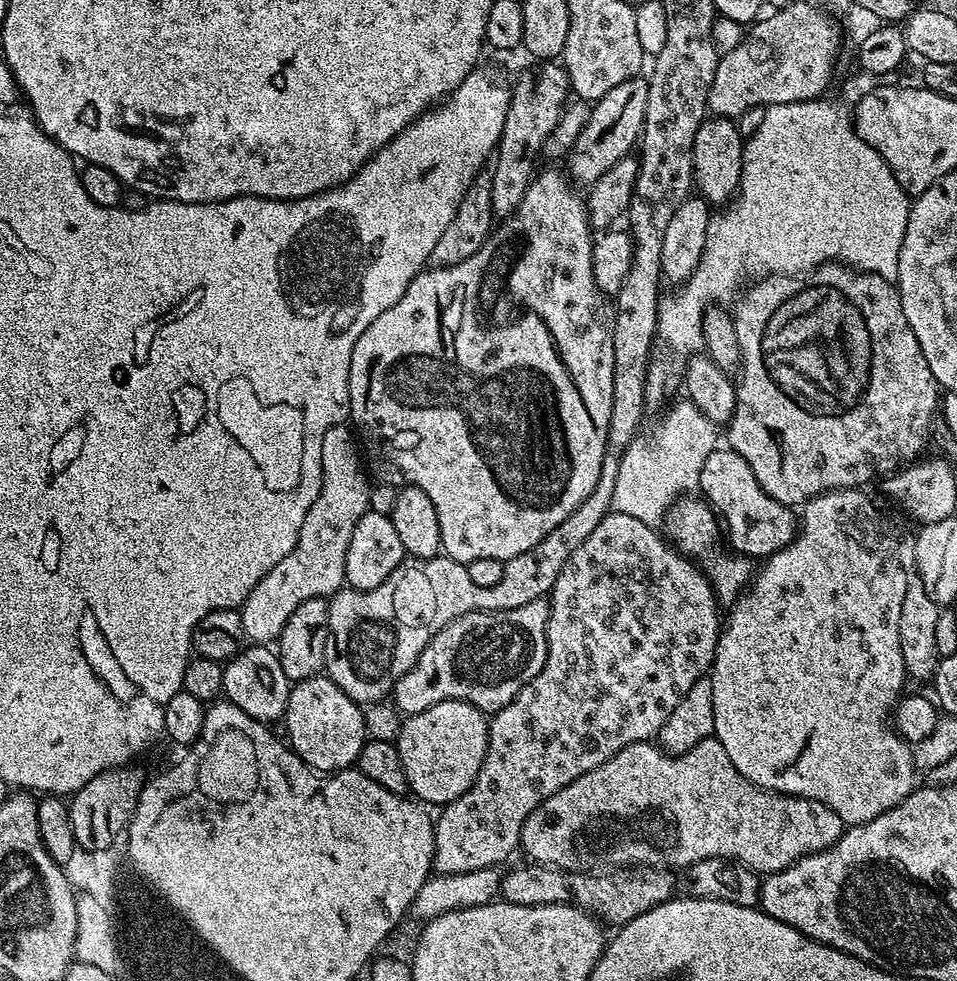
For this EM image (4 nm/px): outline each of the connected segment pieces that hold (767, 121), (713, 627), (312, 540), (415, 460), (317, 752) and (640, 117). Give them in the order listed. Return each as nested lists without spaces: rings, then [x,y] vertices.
[[[866,71],[857,73],[845,82],[840,96],[770,104],[764,108],[762,126],[758,126],[758,130],[754,130],[754,134],[744,142],[742,178],[734,199],[723,205],[717,216],[715,213],[709,219],[700,261],[688,279],[679,285],[680,293],[677,296],[665,295],[659,301],[656,330],[661,337],[703,340],[704,311],[717,302],[731,301],[737,295],[736,287],[743,282],[744,276],[752,282],[773,274],[803,274],[820,264],[839,262],[895,281],[898,250],[902,250],[902,238],[906,234],[910,197],[898,178],[894,178],[890,166],[886,166],[880,155],[858,138],[854,123],[856,103],[861,96],[877,87],[878,80]]]
[[[610,511],[602,522],[590,533],[586,542],[566,558],[566,566],[562,566],[562,574],[558,574],[558,582],[554,582],[548,600],[548,625],[546,626],[546,642],[548,653],[542,670],[505,707],[500,708],[491,717],[488,725],[488,745],[486,754],[482,758],[482,766],[478,770],[478,778],[454,802],[443,805],[439,809],[440,817],[437,815],[434,820],[432,833],[434,834],[434,858],[432,859],[433,869],[442,875],[462,874],[466,871],[482,870],[483,868],[495,868],[502,865],[504,859],[520,848],[520,835],[526,818],[546,798],[558,794],[562,786],[570,786],[574,778],[582,778],[582,774],[590,774],[602,762],[614,758],[618,750],[622,750],[631,744],[643,744],[659,737],[660,728],[674,714],[674,706],[682,702],[686,690],[694,686],[694,682],[705,679],[706,673],[712,667],[712,660],[716,656],[716,643],[720,640],[722,631],[721,605],[716,599],[716,591],[712,589],[708,577],[689,557],[676,551],[675,547],[666,543],[665,537],[653,525],[630,517],[629,514],[622,514]]]
[[[336,424],[322,432],[323,476],[318,498],[306,512],[293,550],[251,588],[241,604],[239,613],[244,635],[251,643],[262,646],[277,641],[290,614],[302,602],[314,597],[331,597],[345,583],[346,550],[349,549],[354,526],[362,514],[369,511],[372,489],[362,466],[355,433],[347,428],[347,425]]]
[[[548,166],[545,172],[537,171],[533,175],[522,202],[518,202],[516,209],[495,225],[492,235],[484,241],[484,245],[477,252],[470,254],[470,258],[466,258],[466,262],[458,262],[456,266],[446,266],[445,268],[428,266],[425,267],[424,271],[419,272],[406,286],[406,294],[402,294],[402,298],[398,298],[398,302],[394,302],[394,306],[390,306],[390,310],[386,310],[383,314],[378,314],[378,318],[368,321],[366,330],[362,330],[362,334],[358,338],[358,342],[354,342],[354,350],[350,354],[348,415],[351,423],[356,423],[354,428],[359,439],[364,444],[365,442],[368,443],[369,450],[377,452],[386,463],[393,464],[400,471],[401,481],[418,486],[430,497],[430,502],[434,502],[434,514],[438,514],[440,547],[443,555],[449,556],[460,564],[468,565],[477,558],[498,558],[505,561],[514,558],[518,554],[526,554],[526,550],[530,550],[530,546],[538,546],[538,542],[542,542],[542,538],[546,538],[546,534],[550,534],[550,530],[554,530],[554,526],[558,526],[558,522],[570,518],[570,514],[574,514],[574,510],[578,510],[578,506],[582,506],[582,502],[586,502],[586,498],[590,498],[590,490],[594,490],[594,486],[598,486],[598,474],[602,468],[602,458],[606,450],[606,434],[610,430],[610,402],[614,398],[614,326],[616,325],[616,310],[613,301],[605,296],[602,290],[598,290],[598,286],[594,282],[594,272],[592,270],[592,241],[594,236],[588,223],[588,206],[585,197],[581,193],[579,196],[576,193],[579,191],[570,183],[569,177],[561,169],[560,173],[556,168],[558,167]]]
[[[326,674],[297,680],[289,687],[283,724],[292,751],[317,773],[342,772],[359,761],[366,739],[363,707],[351,700]]]
[[[643,75],[631,76],[626,82],[614,86],[603,98],[592,104],[590,122],[582,126],[578,140],[566,157],[567,175],[576,186],[590,186],[614,166],[623,156],[629,155],[637,147],[640,134],[644,130],[648,82]]]

